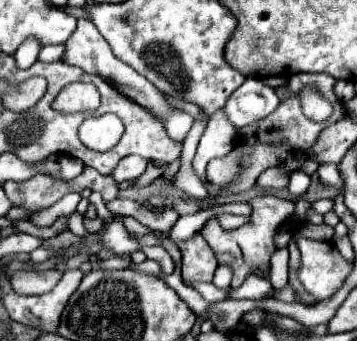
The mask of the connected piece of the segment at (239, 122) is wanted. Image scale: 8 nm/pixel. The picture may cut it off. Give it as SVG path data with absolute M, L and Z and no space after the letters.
M248 77L228 99L224 105L224 115L232 123L232 127L240 133L248 125L268 117L280 99L276 97L274 89L268 87L262 79Z

